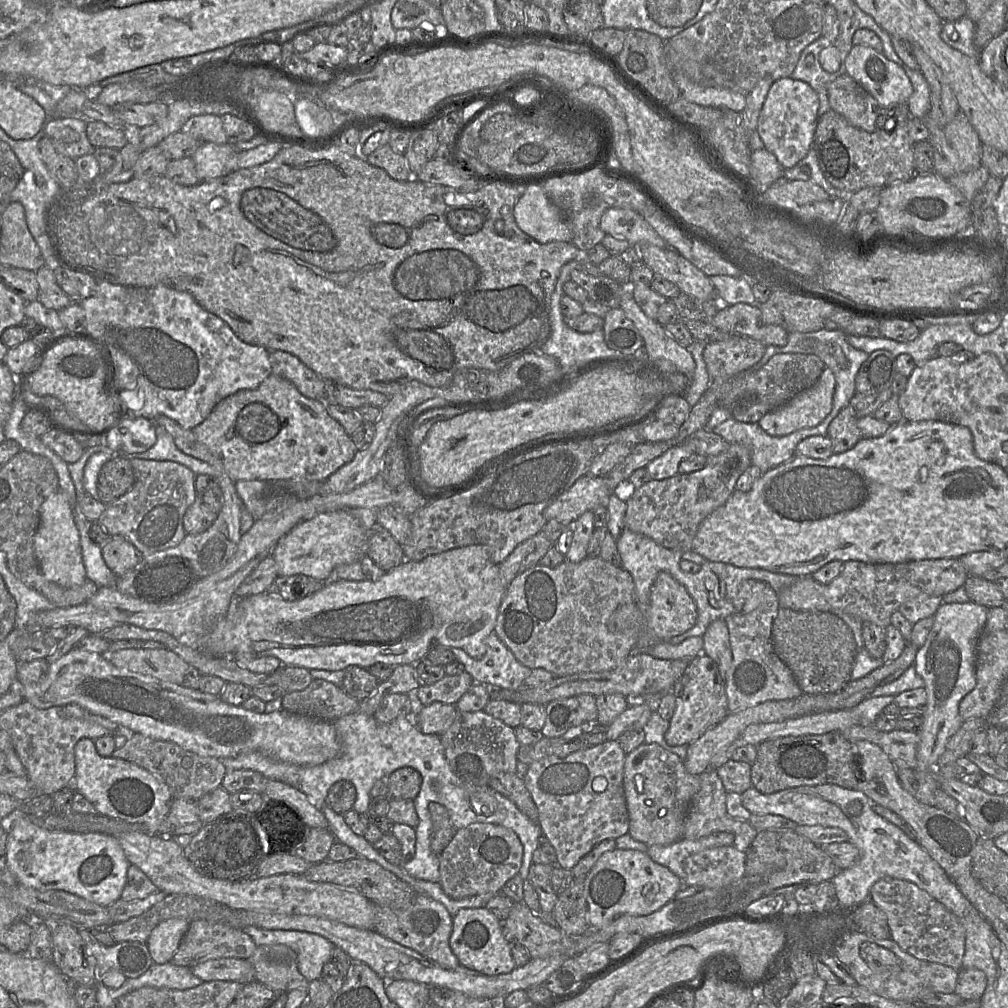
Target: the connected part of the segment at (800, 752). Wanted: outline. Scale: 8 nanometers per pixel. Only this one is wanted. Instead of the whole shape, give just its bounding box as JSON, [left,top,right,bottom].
[751,732,858,794]

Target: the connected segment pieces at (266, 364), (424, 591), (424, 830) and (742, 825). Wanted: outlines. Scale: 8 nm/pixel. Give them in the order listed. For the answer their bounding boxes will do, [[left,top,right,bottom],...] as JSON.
[[80,280,272,430],[201,545,505,671],[223,709,543,916],[681,769,758,853]]

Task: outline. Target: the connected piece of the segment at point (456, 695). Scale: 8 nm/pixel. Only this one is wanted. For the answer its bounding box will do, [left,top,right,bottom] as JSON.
[417,671,473,706]

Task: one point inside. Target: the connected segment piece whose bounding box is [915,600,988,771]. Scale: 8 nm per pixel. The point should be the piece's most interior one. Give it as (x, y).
(946, 661)

